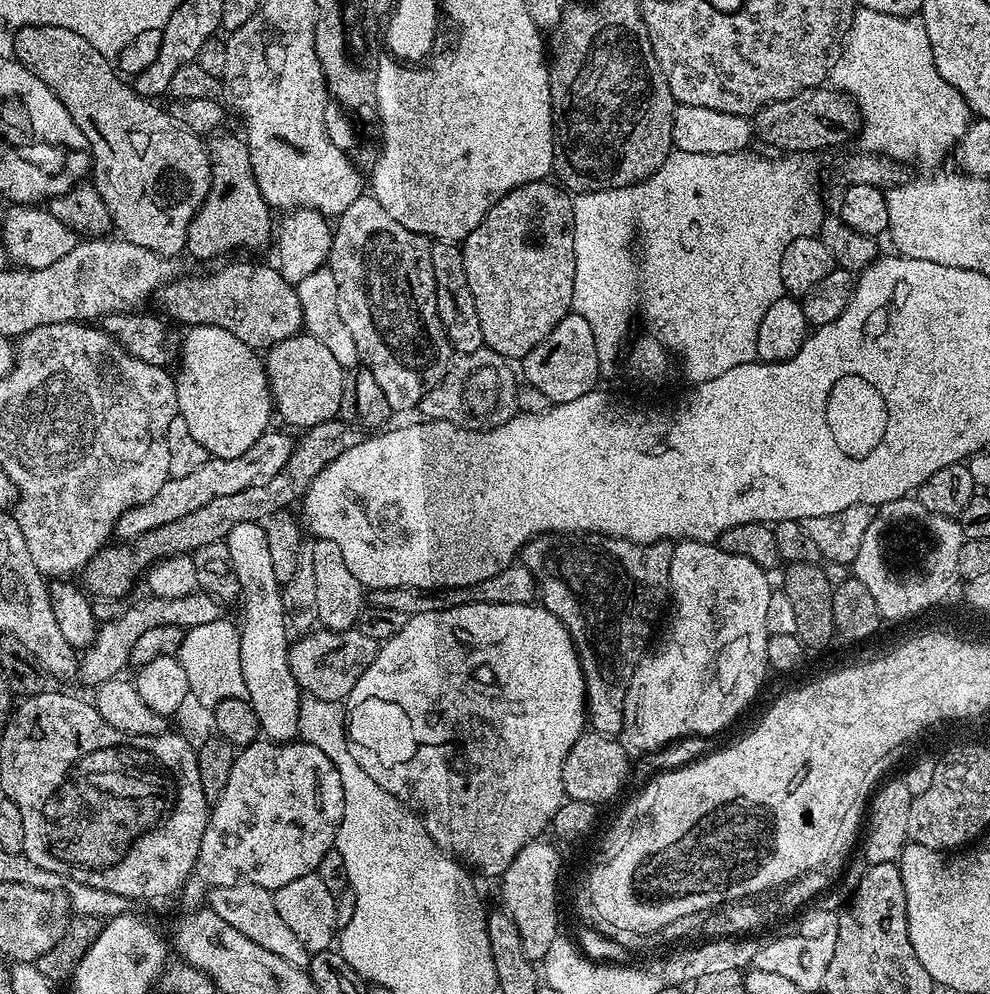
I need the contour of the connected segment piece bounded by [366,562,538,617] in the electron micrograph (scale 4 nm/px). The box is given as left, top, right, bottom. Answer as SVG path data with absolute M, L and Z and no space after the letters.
M513 562L509 568L503 568L494 578L486 578L486 582L472 584L469 588L445 588L443 591L435 588L419 588L418 586L402 586L401 588L374 588L367 593L366 600L371 606L382 606L386 610L398 610L408 617L426 614L443 608L457 608L463 604L531 604L537 599L538 589L532 571L525 568L523 563Z

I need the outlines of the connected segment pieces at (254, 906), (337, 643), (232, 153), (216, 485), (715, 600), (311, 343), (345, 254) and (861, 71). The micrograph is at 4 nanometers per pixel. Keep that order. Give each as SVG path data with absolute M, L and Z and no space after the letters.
M247 882L228 884L225 888L211 889L207 893L206 904L214 914L218 914L218 918L225 919L230 922L230 926L234 926L234 930L246 934L250 942L256 942L263 949L270 950L270 954L278 954L278 958L286 958L286 962L290 962L295 968L307 969L310 953L297 935L292 934L285 922L282 922L274 904L273 893L269 889Z
M327 630L309 631L301 635L300 640L293 639L288 649L288 662L290 674L298 682L301 693L322 698L344 702L358 678L370 666L370 662L376 657L377 641L366 638L366 634L349 630L347 632L329 632Z
M225 130L217 131L207 137L208 161L212 164L212 185L204 205L196 211L194 218L188 226L186 234L186 252L196 260L212 260L215 256L224 256L227 252L236 252L239 248L269 247L274 236L274 220L272 224L273 209L262 198L258 190L258 182L250 166L250 150L247 140L239 135L231 136Z
M275 430L264 432L262 438L258 438L258 442L250 446L250 450L246 450L246 454L209 458L192 473L182 478L169 478L162 486L162 490L158 490L158 494L150 498L150 502L142 502L126 510L126 514L118 518L114 529L115 535L124 542L137 540L150 530L158 530L158 526L166 526L166 522L178 522L178 518L186 518L186 514L206 506L206 502L214 502L214 498L238 494L238 490L246 490L246 486L258 486L274 478L274 474L278 474L282 466L286 466L294 447L293 437L288 437L289 433L284 432Z
M681 540L674 547L674 558L670 558L668 586L670 608L672 604L668 633L657 648L655 645L640 659L626 690L622 736L633 749L641 748L644 754L684 737L712 738L759 694L764 675L770 672L766 658L766 605L772 589L767 585L765 569L754 566L750 558L726 554L719 543Z
M301 334L278 342L273 348L267 349L264 370L268 373L268 390L272 393L275 415L281 416L289 424L289 429L307 430L340 416L346 369L338 366L338 361L330 355L330 350L326 350L326 346L322 346L322 342L318 342L318 338Z
M365 194L354 198L350 206L335 221L332 245L326 267L334 274L338 285L338 314L346 322L346 330L354 337L358 346L360 364L374 374L386 402L390 402L393 413L419 409L422 398L444 377L452 363L453 350L446 330L438 318L436 287L434 286L434 265L430 262L433 241L420 236L414 230L406 230L382 206L375 196Z
M857 7L848 37L844 39L844 49L832 67L830 84L839 92L845 92L858 106L862 121L858 133L861 149L883 154L893 162L920 159L924 164L938 163L963 138L974 116L966 98L950 82L946 82L942 74L938 74L926 26L916 14L891 16L878 10Z

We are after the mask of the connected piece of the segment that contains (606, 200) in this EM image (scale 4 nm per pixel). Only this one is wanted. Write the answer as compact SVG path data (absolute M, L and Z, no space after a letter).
M752 150L731 152L730 154L690 154L673 151L662 162L656 173L639 184L631 184L625 188L611 188L597 192L582 192L572 202L572 233L574 234L574 298L572 311L577 312L594 334L594 346L598 346L598 362L601 373L608 374L616 368L619 358L620 343L628 336L628 327L632 324L632 316L641 312L644 320L653 328L655 335L662 338L665 348L671 350L680 359L684 372L692 384L710 382L710 378L718 378L718 374L726 374L726 370L734 370L734 366L750 364L756 360L756 343L758 342L758 325L762 323L762 314L770 310L770 306L780 296L785 295L784 284L780 280L780 253L794 238L815 236L820 231L826 215L824 204L820 201L820 192L816 189L816 172L807 164L807 159L796 154L784 154L781 160L771 160L768 156L755 156Z

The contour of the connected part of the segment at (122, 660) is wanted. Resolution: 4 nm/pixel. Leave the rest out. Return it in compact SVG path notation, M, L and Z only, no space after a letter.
M199 590L182 598L158 598L149 595L147 599L130 605L121 616L116 616L105 624L103 621L97 627L92 644L83 649L78 660L78 676L81 681L84 679L90 686L95 686L107 680L117 679L123 673L120 671L129 667L130 650L145 630L151 630L154 626L178 626L187 630L202 626L205 622L214 622L222 616L220 601Z

